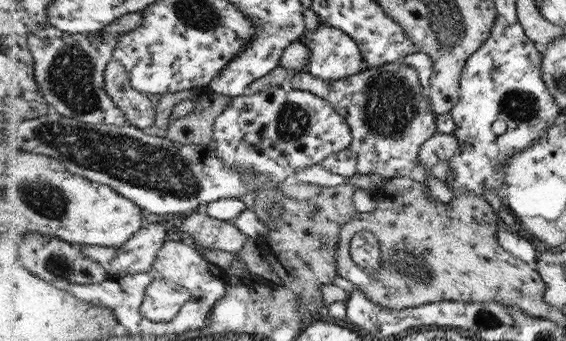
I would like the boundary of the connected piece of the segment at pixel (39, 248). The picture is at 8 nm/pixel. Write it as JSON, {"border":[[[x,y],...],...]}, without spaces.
{"border":[[[39,233],[26,235],[26,239],[20,243],[20,253],[22,253],[22,261],[26,263],[28,269],[42,279],[82,285],[100,284],[110,280],[108,270],[103,268],[102,263],[86,257],[82,253],[80,245],[64,241],[55,235]]]}

